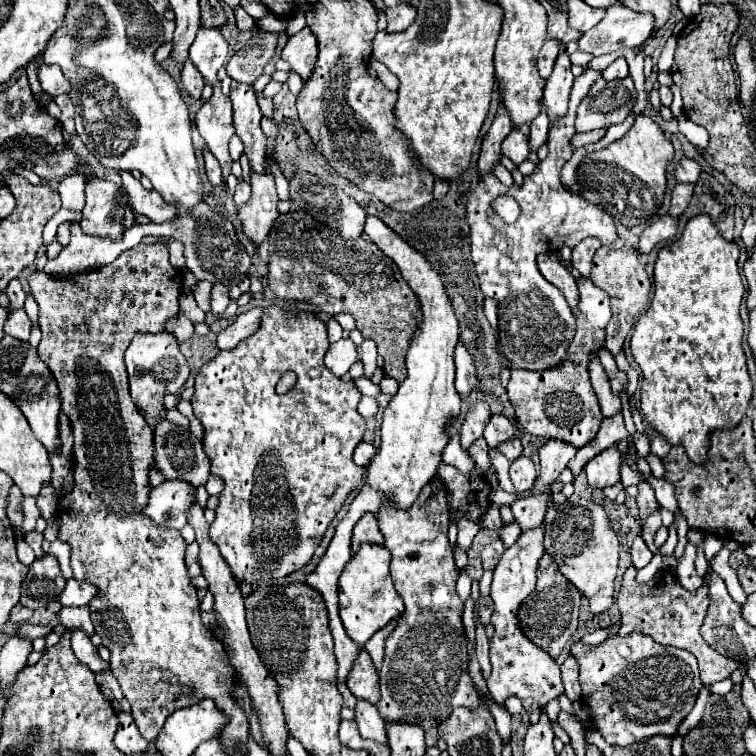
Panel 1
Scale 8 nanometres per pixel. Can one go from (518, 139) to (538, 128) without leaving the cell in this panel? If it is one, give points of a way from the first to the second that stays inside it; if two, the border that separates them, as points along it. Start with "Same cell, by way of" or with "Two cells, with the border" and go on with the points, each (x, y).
Two cells, with the border (529, 125), (529, 145), (531, 148), (529, 160)

